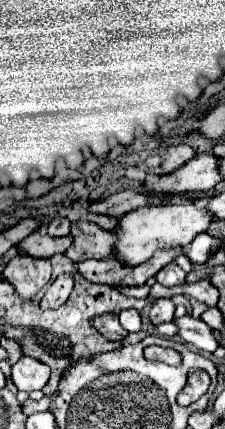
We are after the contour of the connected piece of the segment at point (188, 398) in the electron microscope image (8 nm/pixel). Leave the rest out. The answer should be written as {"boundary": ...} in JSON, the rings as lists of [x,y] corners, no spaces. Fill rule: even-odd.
{"boundary":[[[193,368],[187,374],[187,384],[183,386],[183,390],[177,396],[177,404],[179,406],[189,406],[193,402],[197,402],[209,388],[209,374],[205,370]]]}

